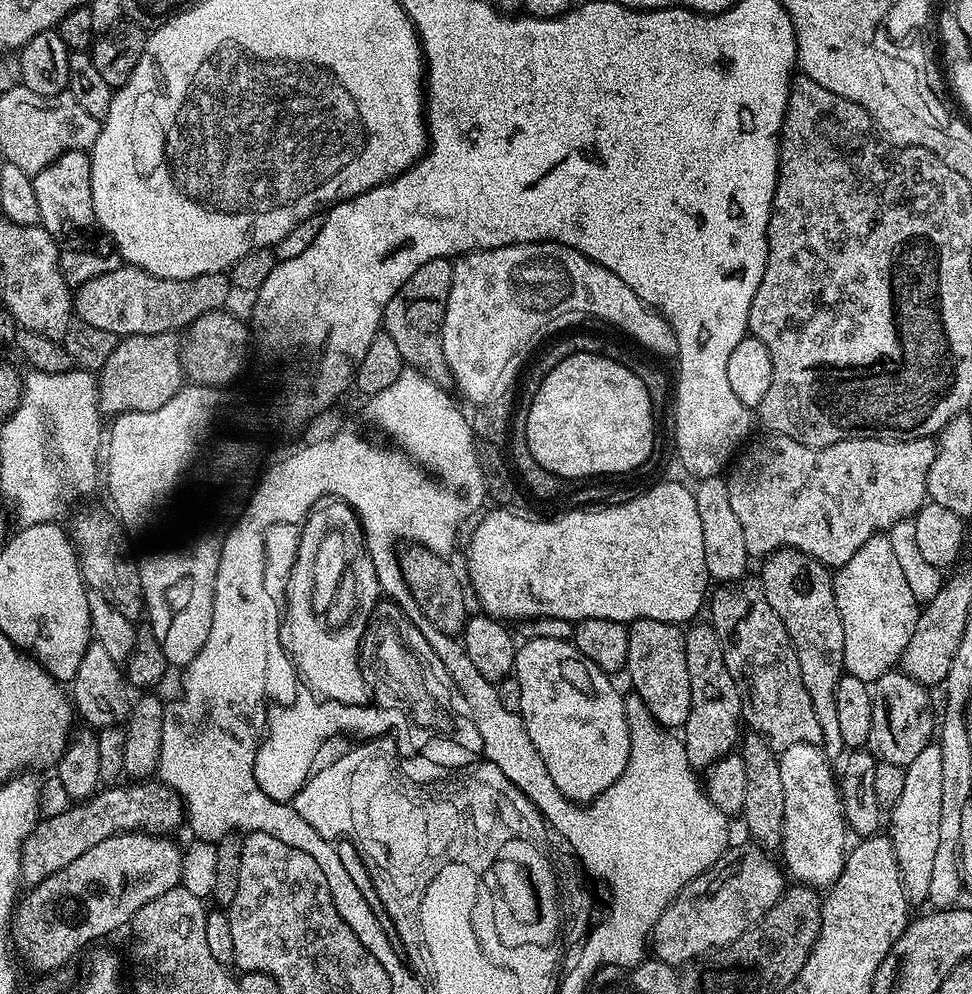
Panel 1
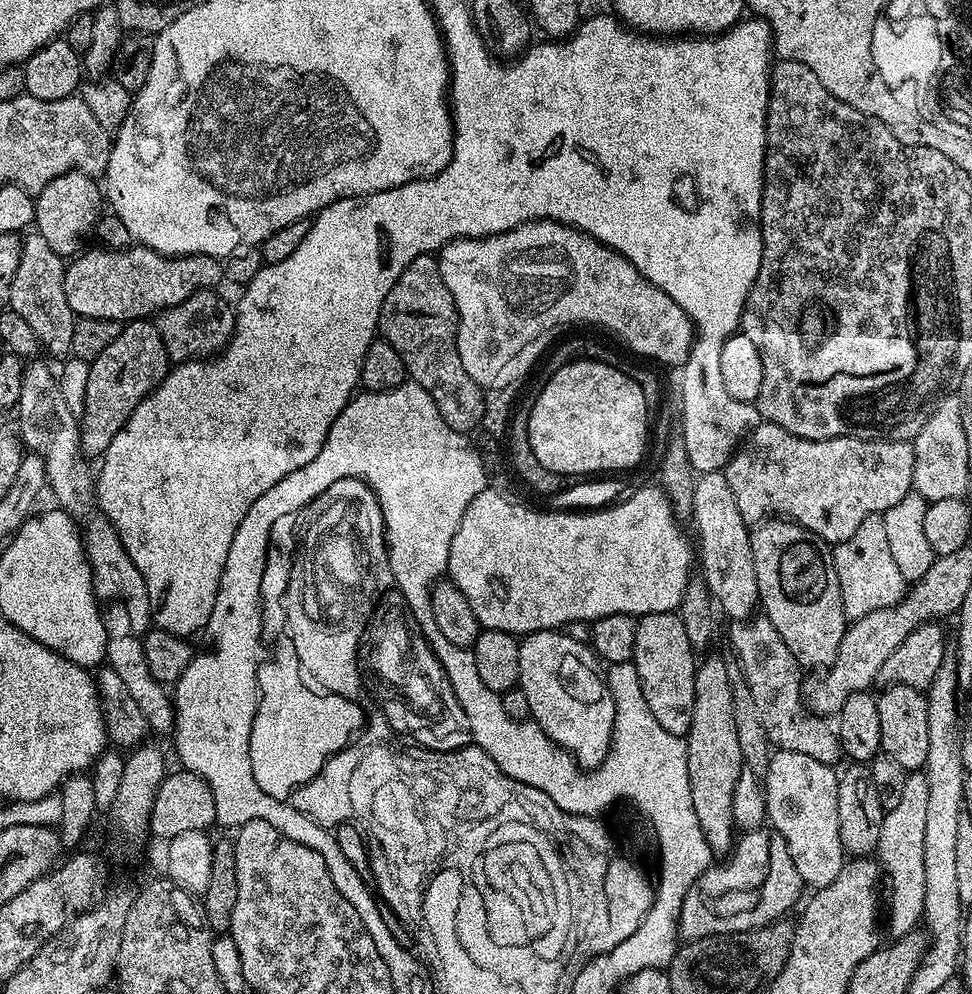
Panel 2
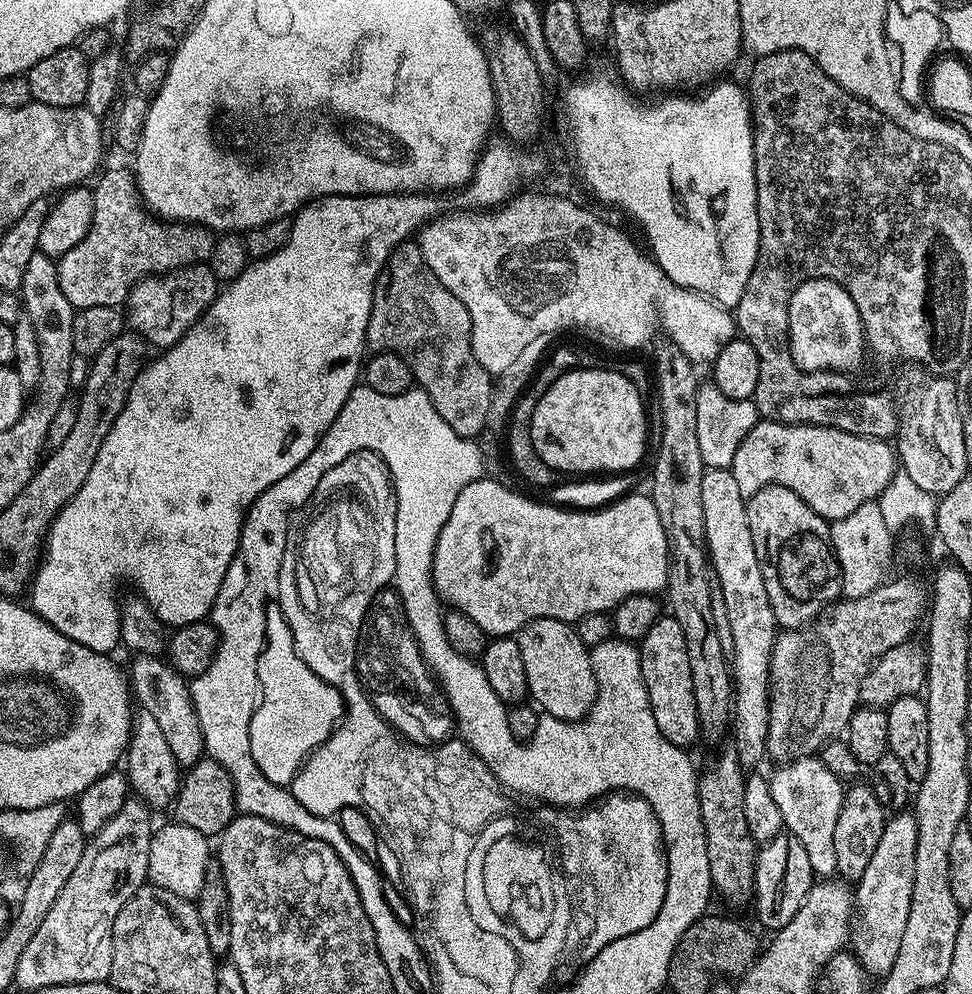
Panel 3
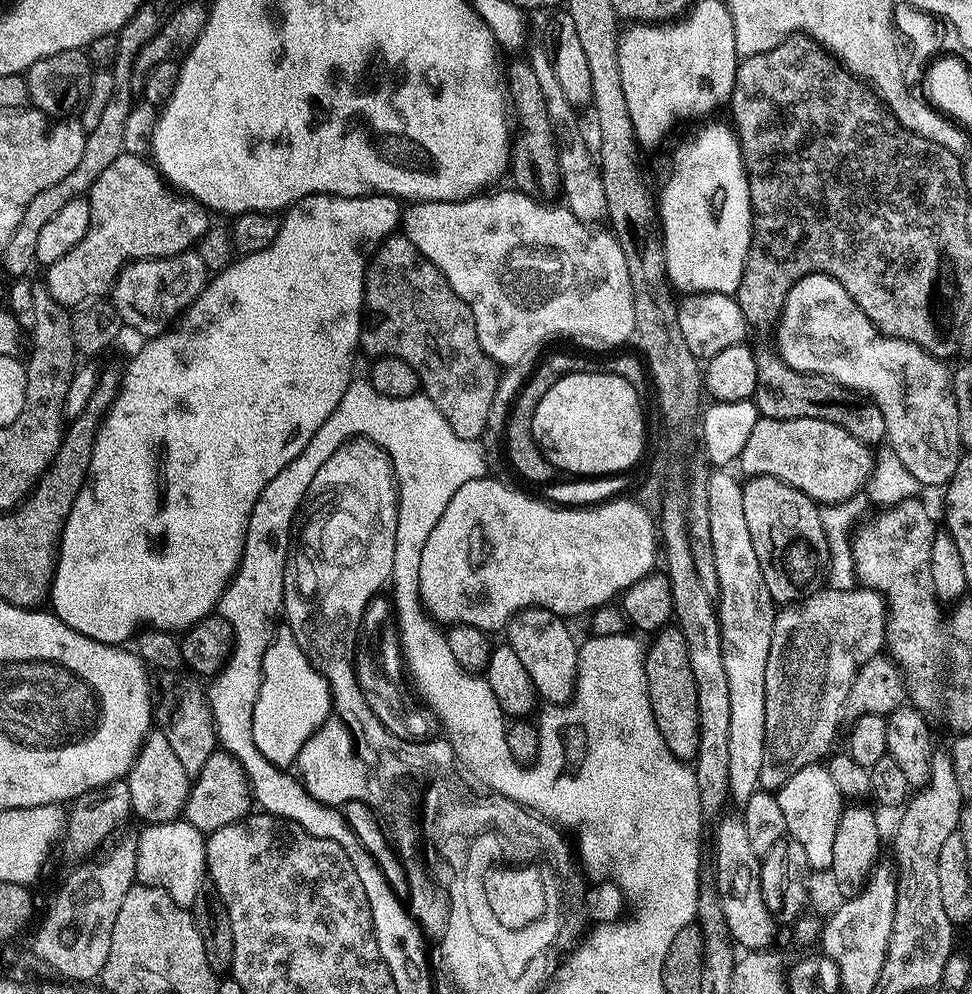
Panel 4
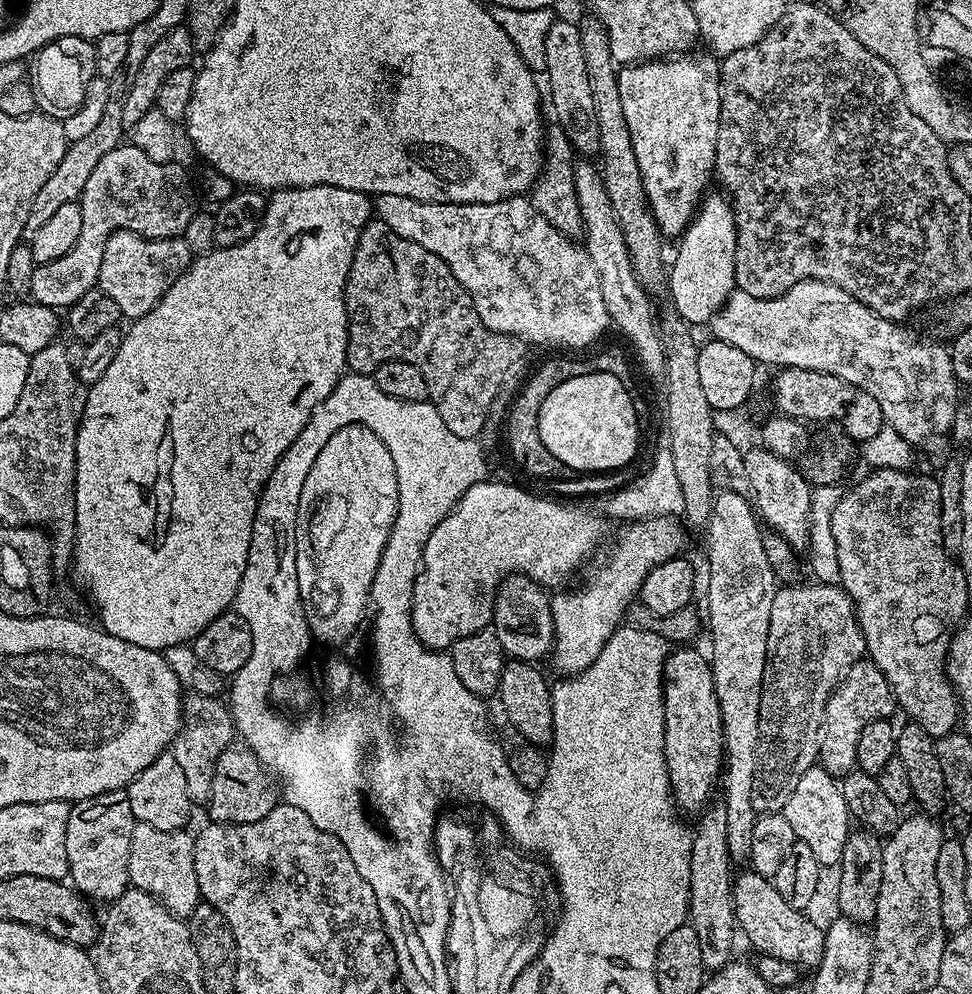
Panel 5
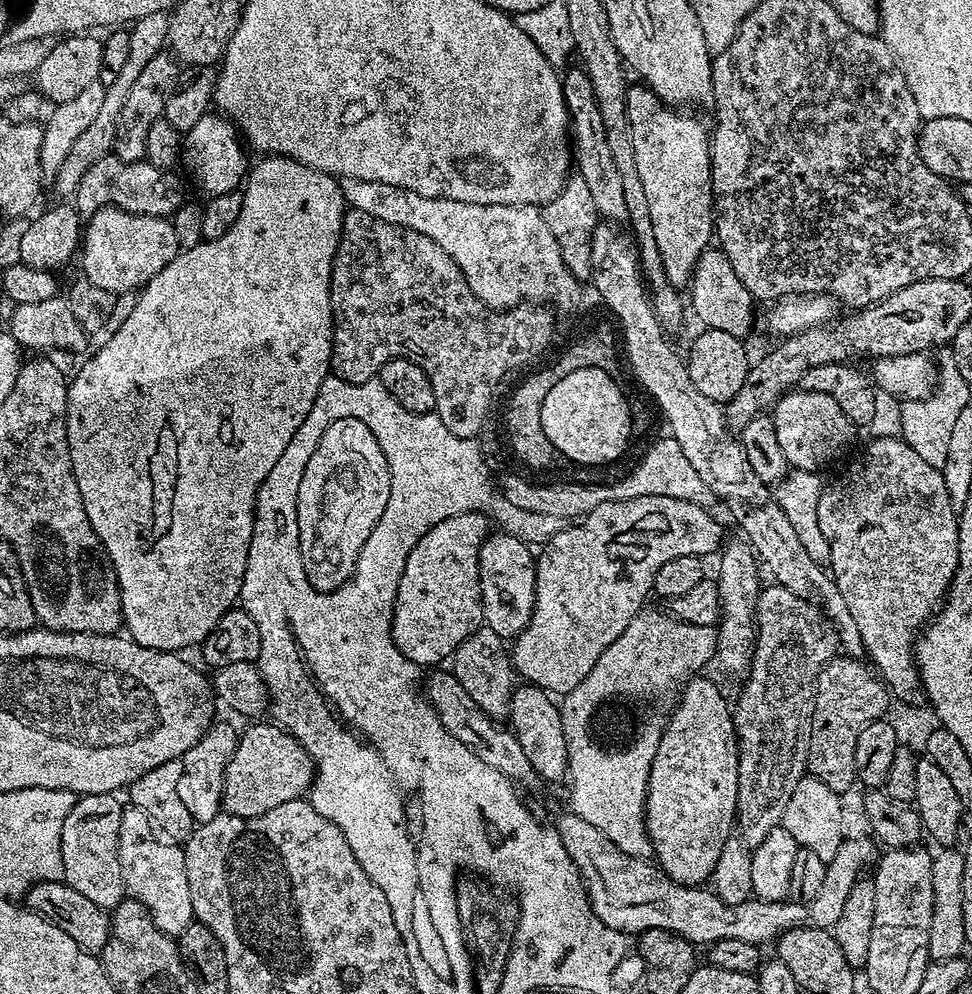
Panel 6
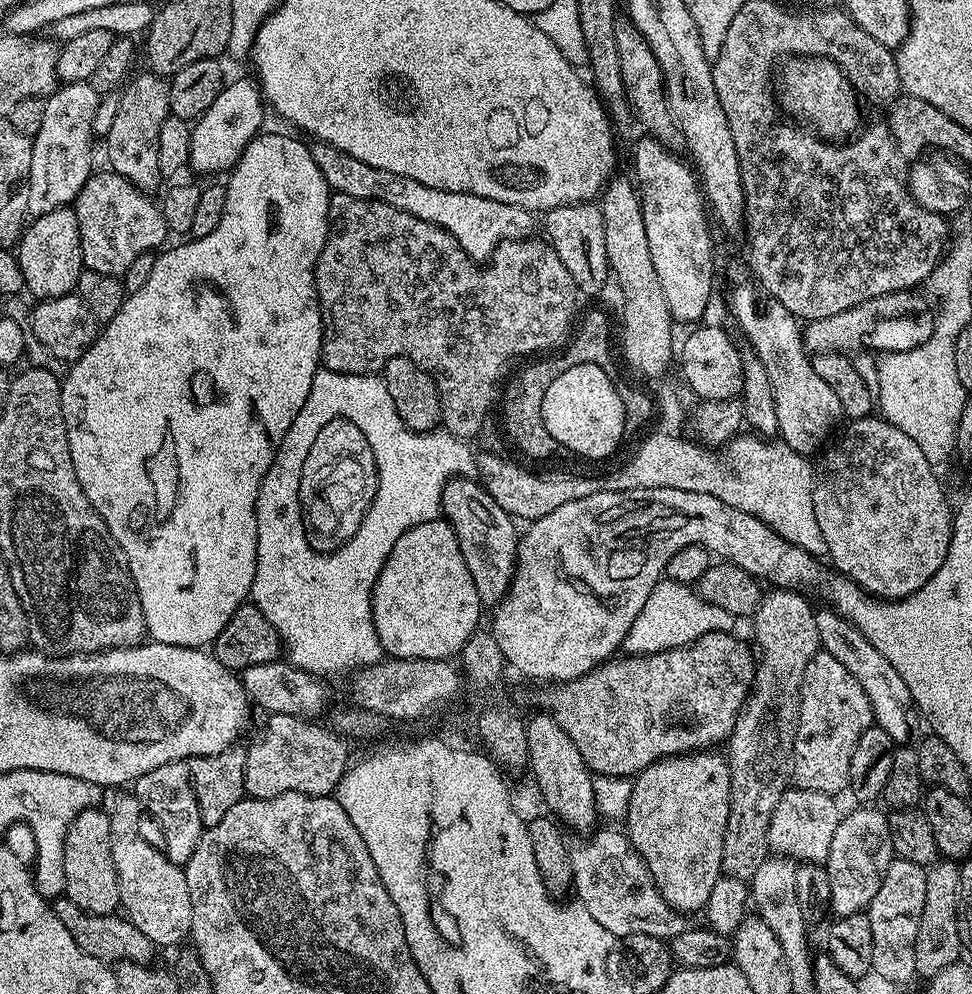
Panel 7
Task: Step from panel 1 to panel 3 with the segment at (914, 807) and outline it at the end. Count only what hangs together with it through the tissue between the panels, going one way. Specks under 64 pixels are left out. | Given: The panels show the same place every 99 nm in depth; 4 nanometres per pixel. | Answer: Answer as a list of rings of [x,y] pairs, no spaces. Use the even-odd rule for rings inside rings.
[[[901,810],[889,815],[884,821],[882,838],[874,855],[862,873],[862,878],[854,884],[854,911],[850,929],[850,951],[856,957],[869,977],[882,978],[894,966],[898,950],[902,946],[902,933],[906,930],[906,918],[910,918],[910,894],[914,890],[914,850],[918,846],[918,822],[911,811]]]

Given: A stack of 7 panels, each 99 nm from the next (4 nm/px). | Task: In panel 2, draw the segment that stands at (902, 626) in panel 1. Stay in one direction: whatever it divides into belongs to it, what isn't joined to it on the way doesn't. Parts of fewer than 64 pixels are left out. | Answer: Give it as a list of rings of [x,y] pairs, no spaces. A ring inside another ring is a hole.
[[[883,515],[866,517],[862,526],[858,526],[858,530],[854,530],[846,542],[831,549],[830,555],[838,574],[838,586],[842,590],[844,615],[849,621],[862,618],[874,610],[889,608],[904,599],[906,581],[902,578],[902,570],[898,570],[898,562],[894,562],[890,555]]]

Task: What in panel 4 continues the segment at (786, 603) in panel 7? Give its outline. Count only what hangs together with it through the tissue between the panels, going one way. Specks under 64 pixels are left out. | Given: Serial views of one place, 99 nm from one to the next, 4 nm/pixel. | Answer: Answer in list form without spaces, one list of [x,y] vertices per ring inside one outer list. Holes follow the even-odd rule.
[[[863,586],[850,590],[825,587],[805,600],[777,611],[774,634],[770,634],[770,658],[766,658],[766,750],[762,750],[760,775],[760,788],[763,791],[779,792],[783,784],[798,774],[798,770],[820,764],[833,751],[832,743],[836,740],[840,719],[846,716],[850,686],[856,672],[863,664],[870,662],[870,658],[881,655],[885,647],[885,623],[883,596],[873,588]]]

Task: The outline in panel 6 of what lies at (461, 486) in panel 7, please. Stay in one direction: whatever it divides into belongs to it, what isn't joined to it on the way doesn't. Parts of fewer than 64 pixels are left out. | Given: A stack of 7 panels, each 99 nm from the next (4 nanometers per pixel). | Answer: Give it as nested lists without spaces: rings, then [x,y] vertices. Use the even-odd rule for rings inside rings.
[[[496,530],[485,540],[478,558],[483,627],[494,630],[505,642],[524,631],[536,601],[536,556],[529,545],[506,531]]]

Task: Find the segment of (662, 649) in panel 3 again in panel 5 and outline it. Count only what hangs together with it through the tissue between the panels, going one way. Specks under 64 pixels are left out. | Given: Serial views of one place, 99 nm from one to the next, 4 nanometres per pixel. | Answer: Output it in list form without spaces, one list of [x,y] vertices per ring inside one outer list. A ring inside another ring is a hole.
[[[676,646],[664,660],[664,757],[668,781],[672,787],[672,799],[681,813],[699,813],[713,799],[724,767],[724,727],[718,706],[718,694],[714,690],[712,666],[696,646]]]

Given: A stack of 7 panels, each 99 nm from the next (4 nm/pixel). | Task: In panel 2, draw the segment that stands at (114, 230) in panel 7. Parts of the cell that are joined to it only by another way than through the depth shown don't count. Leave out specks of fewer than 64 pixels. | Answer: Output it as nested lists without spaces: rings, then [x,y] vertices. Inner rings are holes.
[[[216,290],[195,292],[186,302],[165,308],[155,317],[154,323],[164,339],[169,361],[198,360],[223,353],[236,328],[236,314],[233,305],[228,305],[218,293]]]

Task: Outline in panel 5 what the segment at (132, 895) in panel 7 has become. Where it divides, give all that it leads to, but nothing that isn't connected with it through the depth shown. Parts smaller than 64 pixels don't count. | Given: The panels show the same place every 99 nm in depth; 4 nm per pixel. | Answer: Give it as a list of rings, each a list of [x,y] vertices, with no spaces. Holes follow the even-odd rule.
[[[137,823],[130,838],[128,882],[153,896],[170,914],[187,918],[201,904],[198,877],[194,874],[193,837],[187,831],[154,830],[154,826]]]

